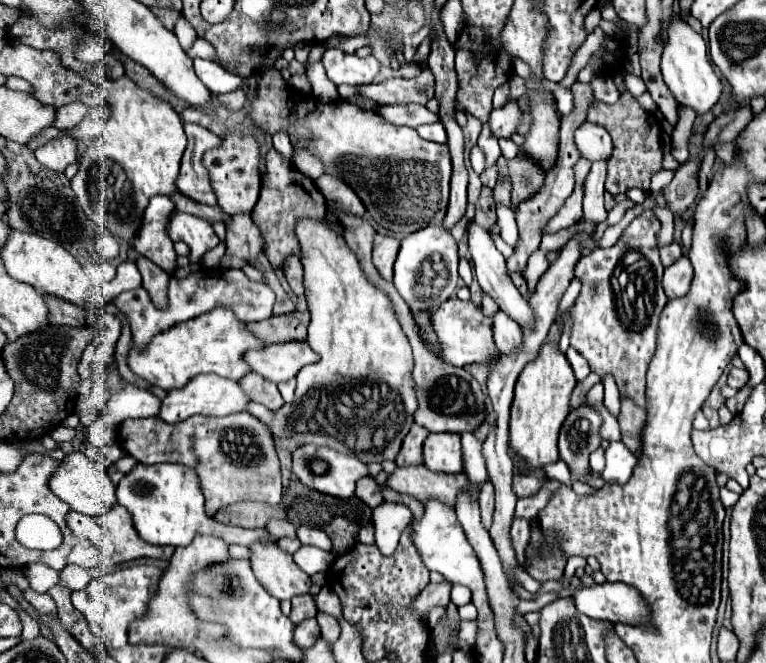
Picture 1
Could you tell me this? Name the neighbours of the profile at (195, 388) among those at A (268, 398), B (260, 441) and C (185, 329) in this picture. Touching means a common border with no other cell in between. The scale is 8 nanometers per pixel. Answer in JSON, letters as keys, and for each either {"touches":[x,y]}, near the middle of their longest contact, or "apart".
{"A":{"touches":[245,391]},"B":{"touches":[199,414]},"C":{"touches":[204,373]}}

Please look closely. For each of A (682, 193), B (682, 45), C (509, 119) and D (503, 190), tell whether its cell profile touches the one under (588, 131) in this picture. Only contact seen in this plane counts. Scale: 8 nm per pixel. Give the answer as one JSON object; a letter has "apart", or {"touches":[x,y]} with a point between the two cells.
{"A":"apart","B":"apart","C":"apart","D":"apart"}

